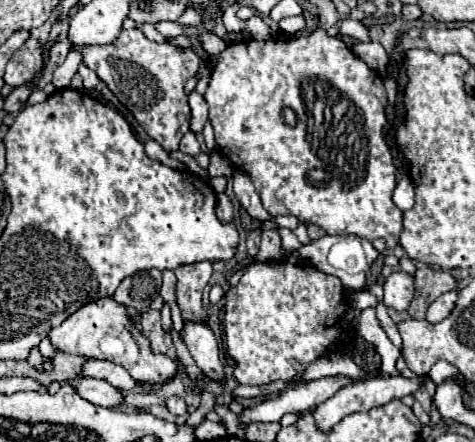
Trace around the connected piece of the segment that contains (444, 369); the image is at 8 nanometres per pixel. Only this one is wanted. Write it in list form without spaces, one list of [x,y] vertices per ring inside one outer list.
[[[438,361],[438,363],[434,363],[432,369],[430,369],[430,379],[432,379],[434,383],[442,383],[444,377],[450,377],[450,375],[454,375],[454,373],[458,373],[456,367],[448,365],[446,361]]]

